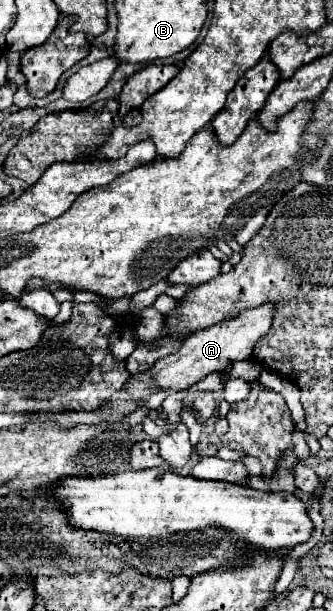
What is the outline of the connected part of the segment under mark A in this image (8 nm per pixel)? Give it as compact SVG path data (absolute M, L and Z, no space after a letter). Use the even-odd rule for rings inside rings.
M266 302L264 306L252 308L252 310L244 310L244 314L238 314L234 318L228 318L224 322L218 322L214 326L208 326L200 332L194 332L186 338L186 342L182 344L182 348L174 354L168 354L164 358L160 358L150 370L134 374L126 386L120 390L120 394L112 396L104 406L100 406L94 412L76 412L70 416L60 416L56 420L58 426L76 426L76 424L98 424L102 420L106 422L116 422L122 420L126 414L130 414L132 410L136 410L138 406L146 406L150 410L158 410L160 404L164 402L164 398L170 394L170 390L184 390L192 384L196 384L198 380L202 380L204 376L208 376L210 372L224 372L226 366L230 362L236 360L250 360L252 356L252 348L254 344L268 334L270 326L272 326L272 316L276 312L276 304L274 302Z

